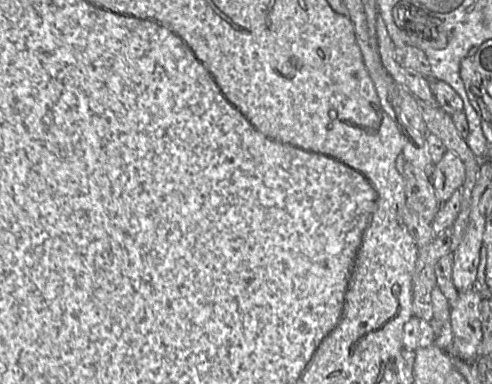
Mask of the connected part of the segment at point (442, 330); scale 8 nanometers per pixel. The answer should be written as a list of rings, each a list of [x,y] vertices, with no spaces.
[[[438,286],[432,291],[433,317],[430,324],[434,330],[434,344],[450,355],[452,329],[450,323],[451,305]]]

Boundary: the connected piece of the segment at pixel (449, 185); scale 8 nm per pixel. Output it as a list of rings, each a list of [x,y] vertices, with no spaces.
[[[447,151],[442,159],[433,165],[431,179],[437,199],[444,203],[452,194],[460,190],[465,181],[465,165],[452,151]]]

